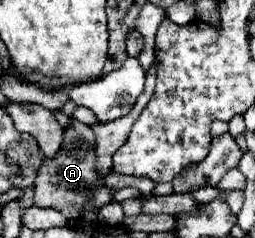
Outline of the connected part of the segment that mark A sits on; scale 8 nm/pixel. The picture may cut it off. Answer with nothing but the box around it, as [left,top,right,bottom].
[35,121,113,219]

